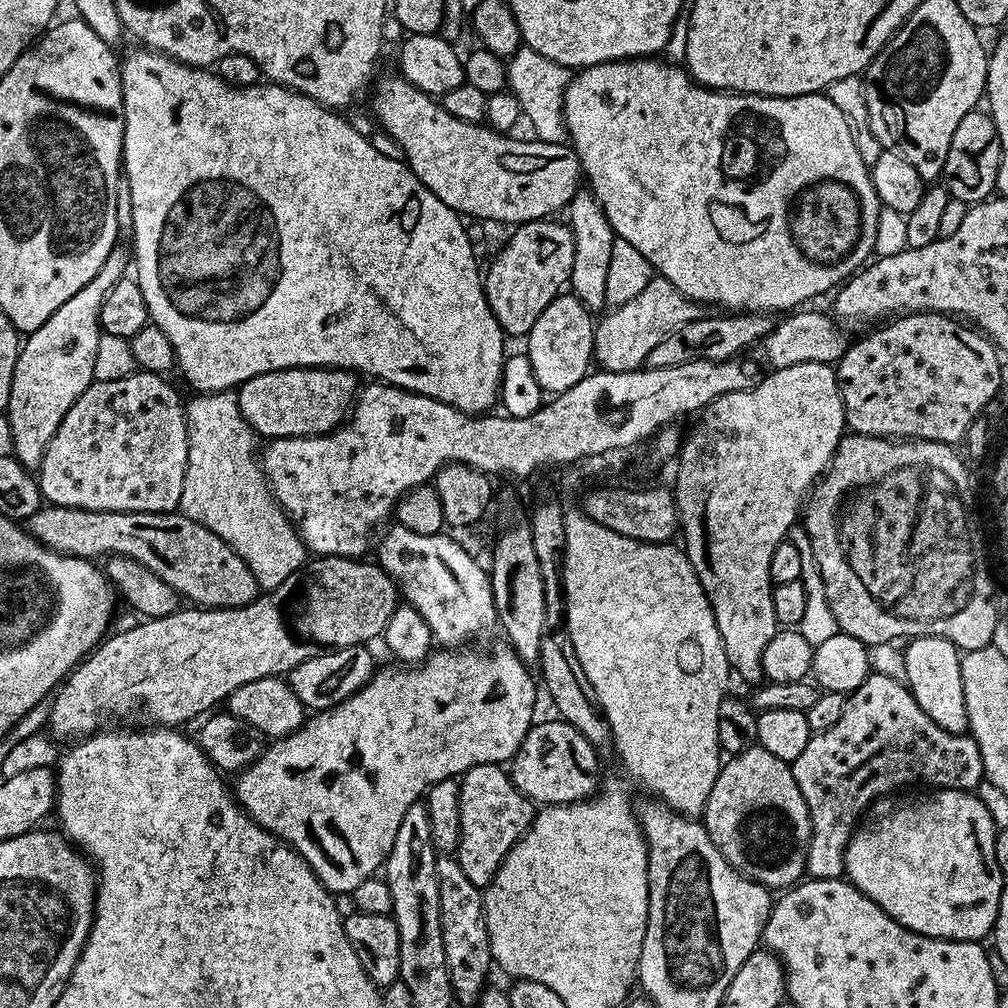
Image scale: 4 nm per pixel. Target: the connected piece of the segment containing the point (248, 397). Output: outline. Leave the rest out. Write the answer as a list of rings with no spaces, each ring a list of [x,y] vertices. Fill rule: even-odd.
[[[283,368],[250,378],[239,385],[236,397],[245,422],[261,437],[323,436],[325,432],[339,428],[349,415],[358,395],[356,380],[357,373],[349,372],[346,368]]]

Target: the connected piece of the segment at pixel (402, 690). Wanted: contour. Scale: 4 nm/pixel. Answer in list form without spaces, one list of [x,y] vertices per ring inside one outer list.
[[[461,646],[455,650],[436,650],[429,655],[427,660],[415,666],[396,666],[400,668],[381,667],[379,670],[373,672],[372,677],[369,678],[368,681],[365,682],[365,684],[350,698],[346,698],[341,704],[335,704],[333,708],[317,711],[315,715],[313,715],[316,717],[314,717],[313,720],[312,717],[305,719],[303,728],[299,728],[297,732],[292,732],[289,736],[281,736],[273,739],[271,743],[265,747],[262,755],[260,755],[250,767],[245,768],[243,772],[235,777],[236,784],[234,783],[234,795],[237,804],[240,805],[243,811],[248,813],[249,818],[251,818],[255,824],[262,826],[268,832],[274,833],[274,835],[280,840],[285,840],[286,843],[291,844],[292,849],[295,850],[295,852],[299,854],[300,857],[314,870],[316,877],[328,887],[329,892],[333,894],[351,894],[361,882],[373,879],[373,877],[383,869],[388,859],[388,855],[390,854],[390,850],[394,846],[394,838],[398,838],[398,826],[402,826],[402,818],[406,818],[406,810],[410,810],[410,806],[417,804],[432,785],[442,782],[443,780],[463,777],[465,772],[469,772],[471,768],[478,766],[479,764],[503,765],[505,762],[511,761],[512,757],[515,756],[516,751],[518,750],[518,746],[522,746],[522,738],[526,738],[528,729],[531,728],[534,723],[534,717],[532,717],[532,715],[536,712],[536,688],[538,692],[538,684],[537,681],[536,684],[532,681],[532,676],[528,673],[531,672],[529,665],[525,664],[524,661],[520,659],[520,656],[516,653],[515,649],[511,646],[503,647],[504,648],[496,648],[493,652],[486,653],[485,656],[480,652],[471,652],[471,650],[468,649],[471,647],[468,646]]]

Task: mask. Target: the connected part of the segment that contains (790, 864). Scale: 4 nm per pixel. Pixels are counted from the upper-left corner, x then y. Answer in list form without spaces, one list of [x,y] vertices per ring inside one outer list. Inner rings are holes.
[[[753,746],[729,755],[721,763],[702,823],[726,862],[765,888],[787,890],[805,875],[812,837],[810,810],[798,782],[794,782],[791,763],[774,758],[770,750]]]

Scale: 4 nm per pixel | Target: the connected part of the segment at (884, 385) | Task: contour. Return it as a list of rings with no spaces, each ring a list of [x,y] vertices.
[[[938,312],[904,314],[888,322],[893,322],[893,324],[885,323],[883,326],[880,326],[885,326],[885,328],[880,328],[877,332],[870,333],[865,340],[860,340],[857,344],[855,341],[855,343],[846,349],[844,357],[838,361],[835,369],[836,380],[840,383],[840,397],[844,403],[844,423],[853,433],[862,436],[933,440],[934,442],[942,442],[943,444],[956,446],[959,445],[959,440],[962,439],[967,432],[971,433],[973,431],[974,425],[979,421],[980,411],[986,406],[986,402],[990,402],[990,398],[994,398],[994,394],[1000,391],[1002,387],[1000,381],[1002,356],[996,345],[990,342],[989,337],[983,334],[968,336],[968,332],[964,328],[958,329],[957,332],[947,332],[946,329],[940,328],[940,320],[942,320],[942,316],[941,313]]]

